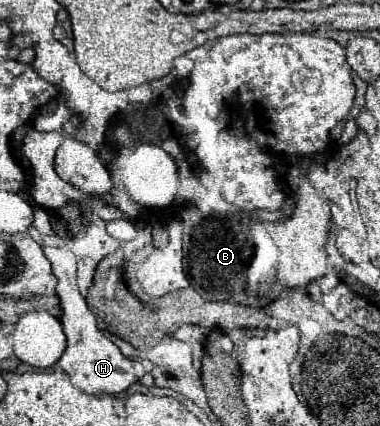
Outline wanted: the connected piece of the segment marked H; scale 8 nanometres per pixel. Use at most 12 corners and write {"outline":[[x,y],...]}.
{"outline":[[45,246],[67,350],[59,368],[91,394],[145,374],[99,328],[77,260]]}

